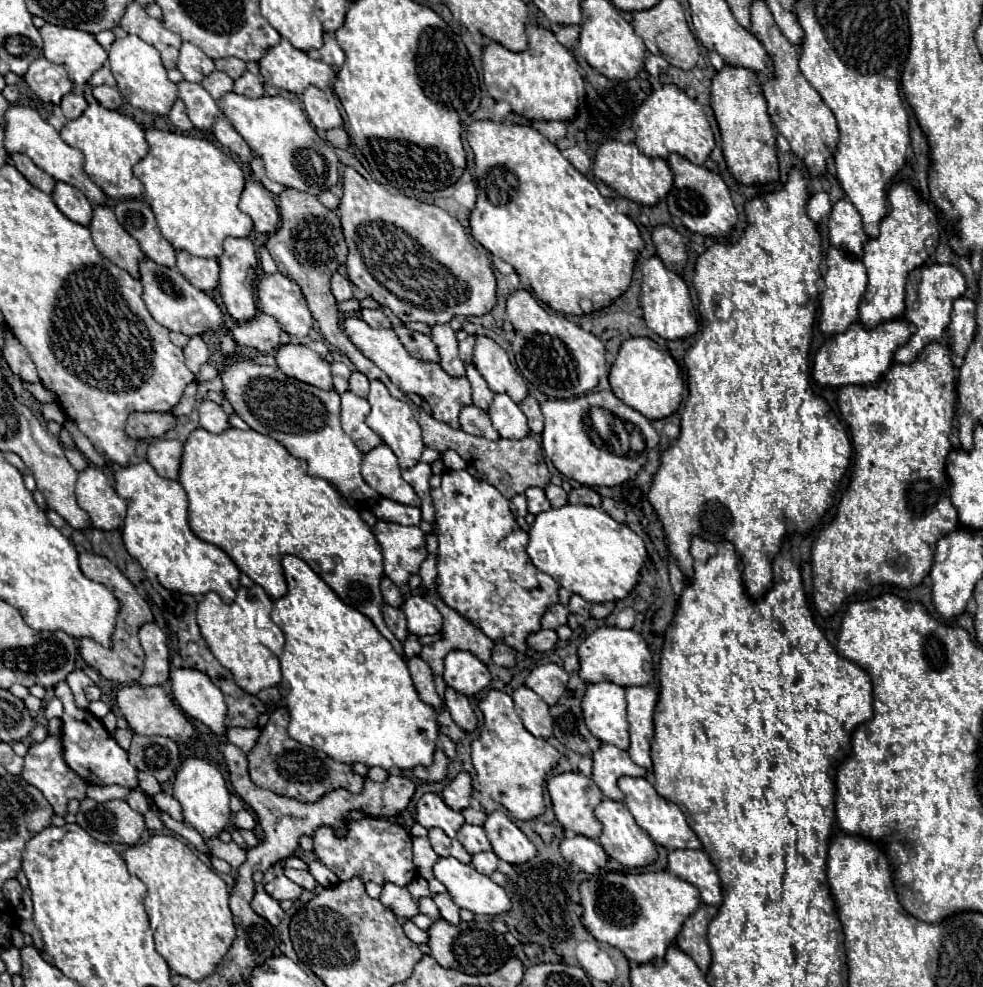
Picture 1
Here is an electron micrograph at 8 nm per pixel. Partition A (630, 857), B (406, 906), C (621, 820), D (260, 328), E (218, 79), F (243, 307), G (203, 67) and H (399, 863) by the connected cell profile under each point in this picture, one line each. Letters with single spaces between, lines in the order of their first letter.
A C
B
D
E
F
G
H

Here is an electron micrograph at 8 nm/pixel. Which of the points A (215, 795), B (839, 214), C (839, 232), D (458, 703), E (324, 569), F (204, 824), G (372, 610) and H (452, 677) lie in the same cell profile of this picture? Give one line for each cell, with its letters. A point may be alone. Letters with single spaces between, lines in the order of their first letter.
A F
B C
D
E G
H

